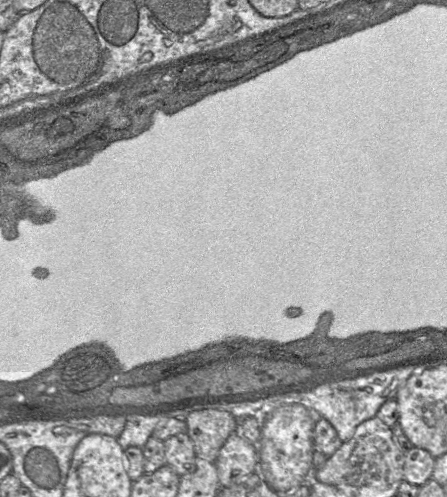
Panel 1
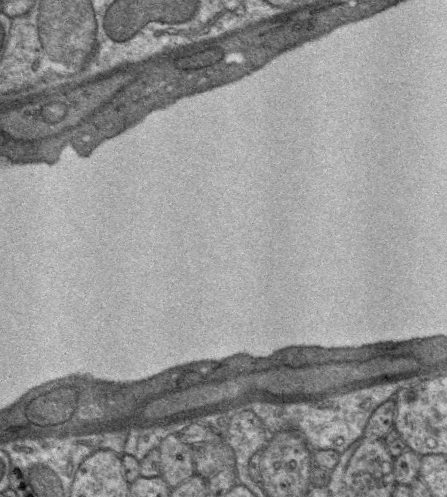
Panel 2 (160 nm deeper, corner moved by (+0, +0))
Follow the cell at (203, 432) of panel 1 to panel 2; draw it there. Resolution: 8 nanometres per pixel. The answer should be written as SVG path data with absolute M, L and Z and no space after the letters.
M225 440L218 444L199 443L190 447L195 474L206 481L224 469L235 468L234 451Z

